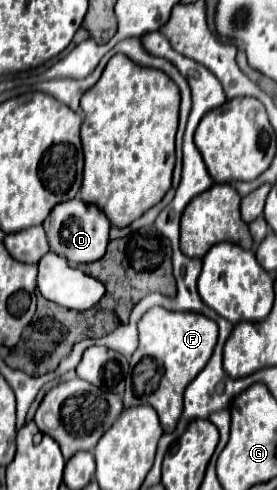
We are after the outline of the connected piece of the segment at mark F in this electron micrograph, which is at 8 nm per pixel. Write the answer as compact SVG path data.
M161 306L151 308L141 320L139 320L139 348L135 350L133 358L131 358L131 372L143 372L143 374L157 374L159 380L155 380L157 376L145 380L145 392L139 396L139 392L135 394L143 404L149 404L157 410L161 426L165 432L173 432L177 426L177 420L183 412L183 390L185 386L203 370L203 366L207 364L207 360L213 354L213 348L217 344L217 324L213 320L209 320L203 314L193 314L193 312L171 312L165 310Z

